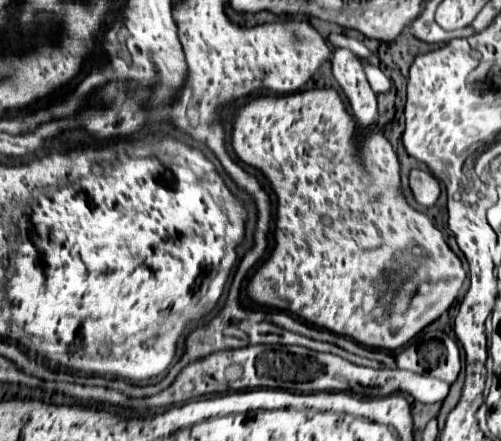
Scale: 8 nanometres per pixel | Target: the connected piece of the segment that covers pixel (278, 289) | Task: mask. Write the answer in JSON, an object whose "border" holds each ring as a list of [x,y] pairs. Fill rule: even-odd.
{"border":[[[308,89],[308,91],[300,91],[300,93],[290,93],[290,95],[262,95],[262,97],[248,101],[246,105],[238,107],[234,113],[232,149],[240,161],[244,161],[246,165],[256,167],[264,173],[264,177],[272,185],[272,191],[278,197],[278,207],[280,207],[280,213],[276,211],[275,217],[276,247],[274,247],[272,255],[256,269],[256,273],[252,275],[252,279],[248,281],[248,287],[246,287],[248,297],[254,303],[292,313],[304,321],[310,321],[316,327],[328,329],[336,335],[352,337],[360,345],[366,345],[372,349],[388,349],[388,351],[396,351],[402,345],[406,345],[426,325],[430,325],[444,311],[450,309],[450,305],[458,297],[458,291],[466,279],[462,261],[448,247],[444,233],[432,223],[432,219],[426,213],[414,209],[406,201],[404,193],[400,191],[400,161],[398,161],[398,155],[396,155],[392,143],[384,137],[384,133],[378,127],[368,127],[366,131],[362,131],[356,125],[354,117],[346,111],[346,105],[336,89]]]}

